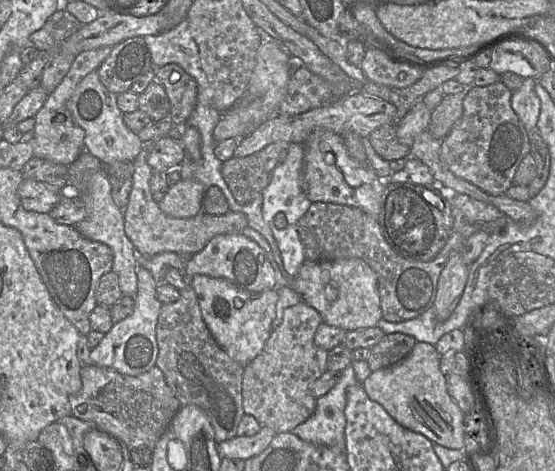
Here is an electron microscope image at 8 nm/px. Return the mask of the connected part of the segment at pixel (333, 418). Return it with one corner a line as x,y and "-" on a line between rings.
351,365
341,373
336,385
323,396
317,398
313,414
291,432
300,439
335,451
345,452
346,390
359,383

